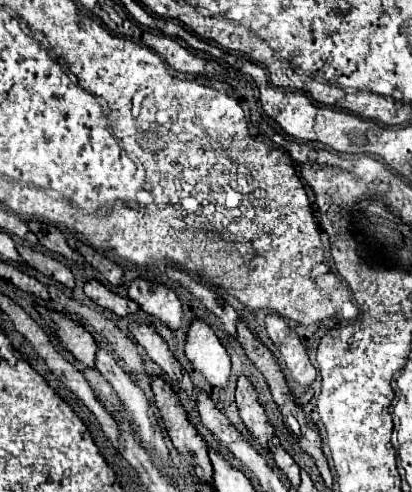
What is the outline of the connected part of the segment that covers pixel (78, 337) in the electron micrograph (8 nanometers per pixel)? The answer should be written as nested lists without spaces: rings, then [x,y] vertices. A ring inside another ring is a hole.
[[[51,311],[51,319],[55,323],[55,333],[59,335],[59,341],[65,351],[69,351],[79,363],[83,363],[89,369],[95,369],[95,353],[97,353],[97,343],[87,333],[79,323],[71,321],[63,313]]]

